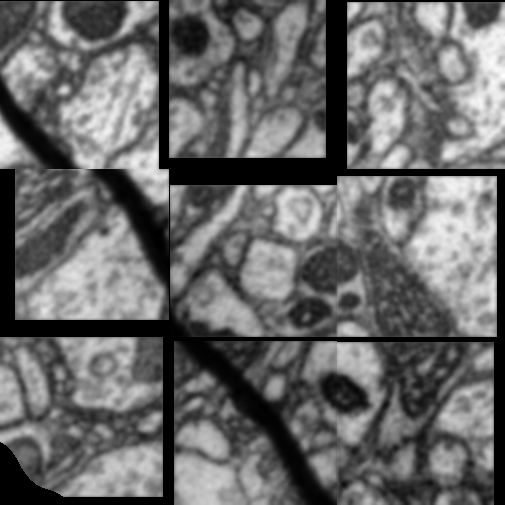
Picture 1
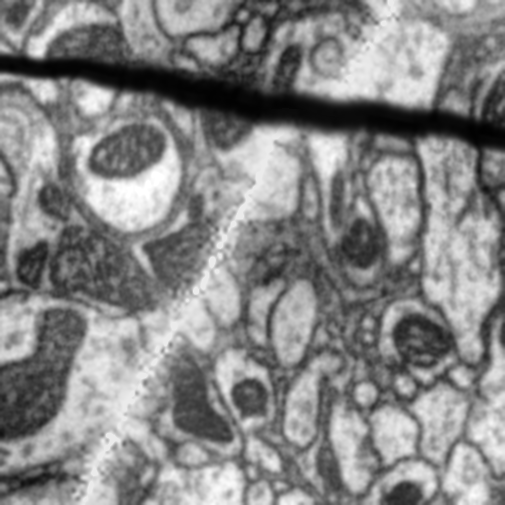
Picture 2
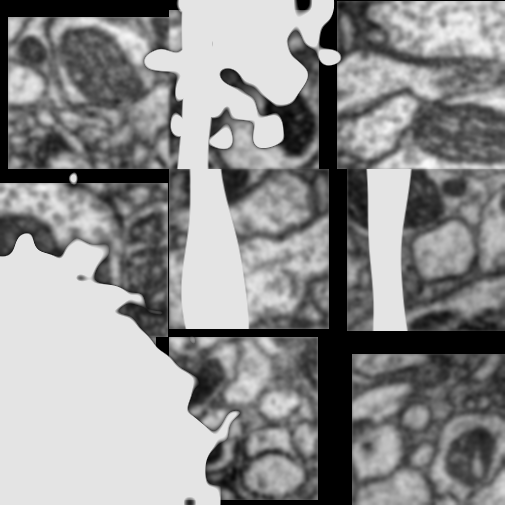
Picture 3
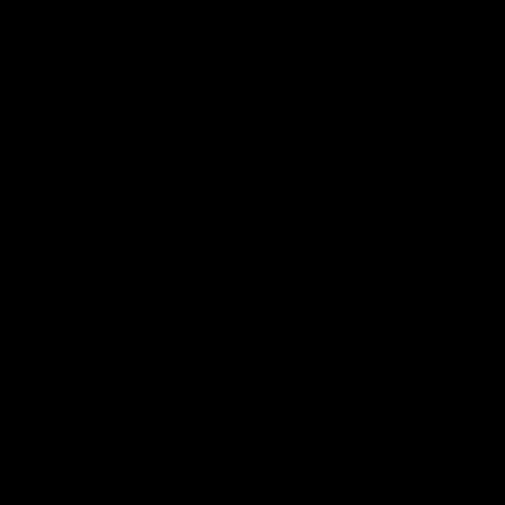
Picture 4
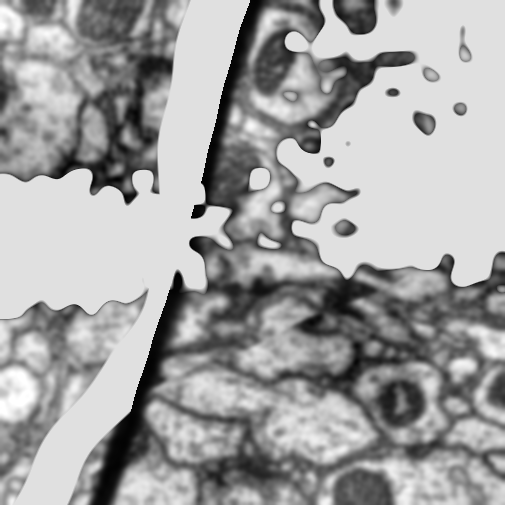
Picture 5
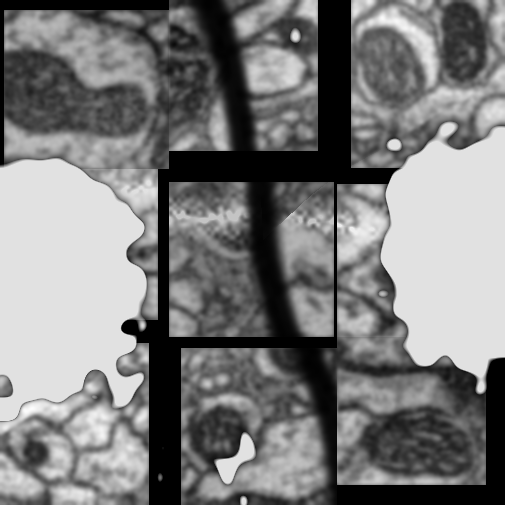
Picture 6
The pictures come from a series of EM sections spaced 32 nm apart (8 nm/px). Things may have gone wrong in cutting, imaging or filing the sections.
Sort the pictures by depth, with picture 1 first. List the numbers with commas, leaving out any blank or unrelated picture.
1, 5, 3, 2, 6

